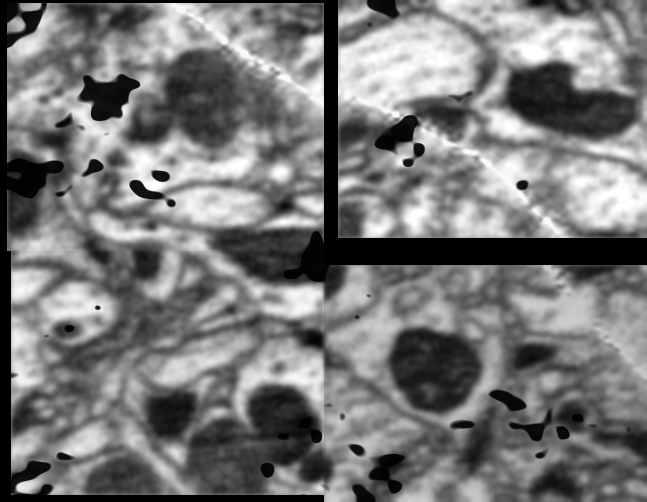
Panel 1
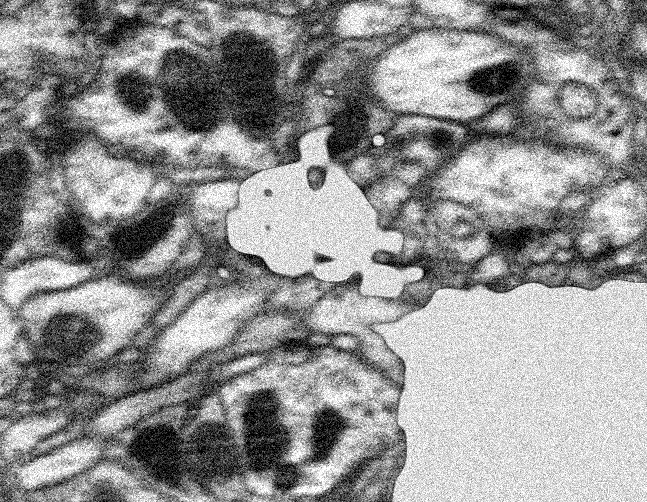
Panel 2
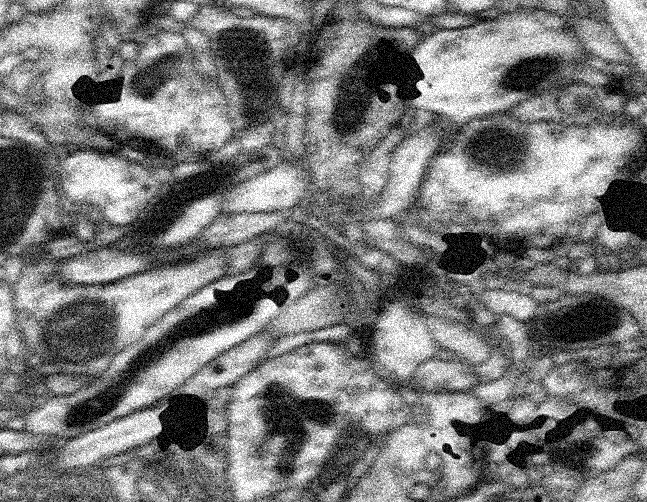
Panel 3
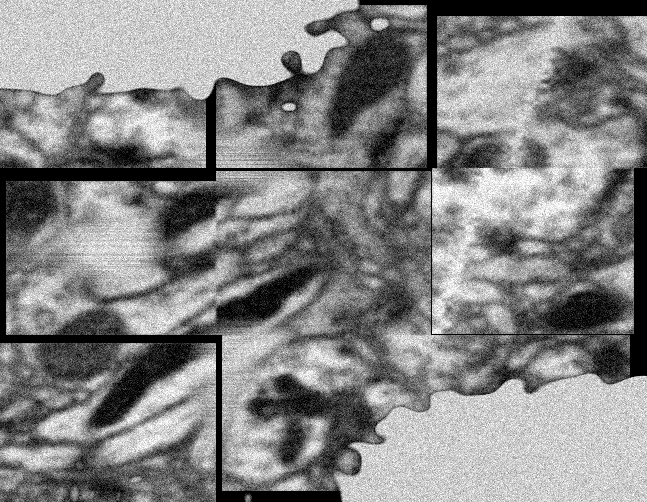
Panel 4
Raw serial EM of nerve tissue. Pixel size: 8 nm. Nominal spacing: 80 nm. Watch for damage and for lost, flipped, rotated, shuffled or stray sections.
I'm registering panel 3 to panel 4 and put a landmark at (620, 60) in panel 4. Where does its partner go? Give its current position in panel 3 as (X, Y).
(613, 51)

